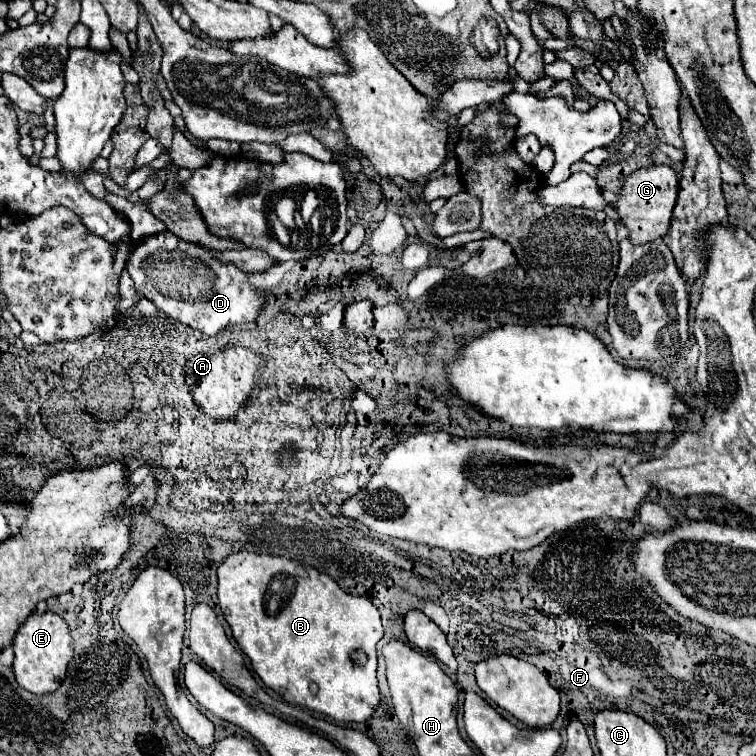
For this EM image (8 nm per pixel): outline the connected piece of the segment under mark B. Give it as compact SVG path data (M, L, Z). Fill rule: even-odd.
M249 550L227 556L217 568L217 578L217 596L223 616L233 630L233 638L249 656L255 674L265 686L281 694L289 704L321 712L337 722L363 722L375 712L381 698L375 678L375 646L383 636L383 626L379 610L369 598L347 594L329 574L319 572L313 566ZM311 682L319 688L309 688Z

